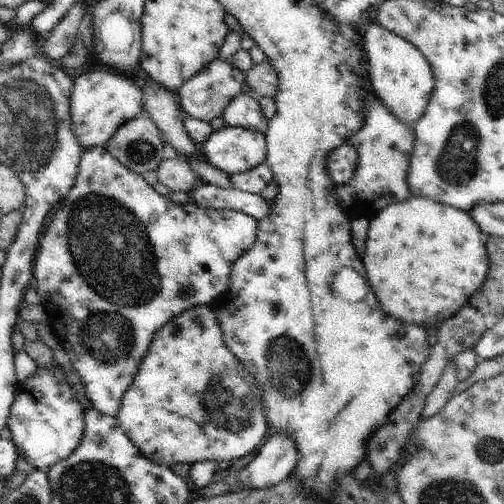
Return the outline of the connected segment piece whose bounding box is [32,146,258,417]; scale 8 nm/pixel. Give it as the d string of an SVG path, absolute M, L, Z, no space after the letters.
M92 147L84 151L79 162L78 174L72 190L64 197L62 208L57 212L54 220L37 246L33 266L33 286L40 294L41 302L45 304L49 314L49 324L53 329L55 338L68 354L72 366L78 371L80 380L84 384L86 396L92 403L91 408L99 410L102 414L116 417L120 410L121 398L134 380L139 371L140 363L148 352L152 339L167 322L182 312L191 308L206 305L210 306L218 294L222 294L228 287L228 277L232 265L249 248L252 248L257 237L257 220L245 212L235 210L203 209L194 202L180 206L172 202L170 197L162 196L152 185L149 185L141 174L128 170L110 154L106 147Z

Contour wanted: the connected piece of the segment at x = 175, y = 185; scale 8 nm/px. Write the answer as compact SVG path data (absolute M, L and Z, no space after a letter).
M169 155L156 170L156 176L171 191L190 193L200 182L198 174L180 155Z

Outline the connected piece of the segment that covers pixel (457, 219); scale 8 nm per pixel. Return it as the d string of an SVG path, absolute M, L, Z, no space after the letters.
M410 197L402 202L392 203L386 208L383 208L377 214L370 217L368 227L368 240L364 246L364 256L362 256L362 264L366 268L366 276L370 282L372 292L376 294L380 308L386 312L386 316L401 320L405 323L426 326L429 324L438 324L456 314L464 304L467 304L468 299L484 284L487 277L487 272L490 266L489 256L485 245L485 236L480 230L480 227L470 218L470 215L463 210L458 210L450 205L443 205L431 198Z

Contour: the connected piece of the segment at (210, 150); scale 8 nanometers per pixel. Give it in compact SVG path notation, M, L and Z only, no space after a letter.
M225 125L202 143L201 152L208 164L230 176L248 172L264 163L267 143L265 134Z

